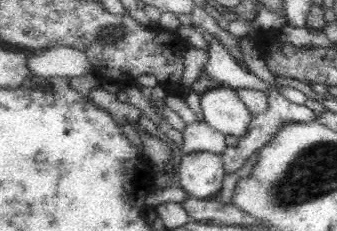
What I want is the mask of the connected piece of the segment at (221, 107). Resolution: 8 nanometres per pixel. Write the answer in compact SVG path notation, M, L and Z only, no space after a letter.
M223 86L211 87L200 95L201 119L224 136L245 135L252 120L237 92Z

